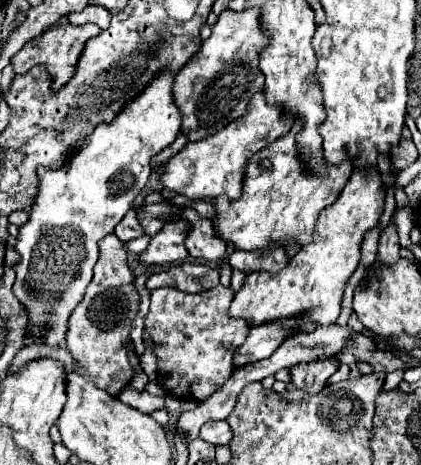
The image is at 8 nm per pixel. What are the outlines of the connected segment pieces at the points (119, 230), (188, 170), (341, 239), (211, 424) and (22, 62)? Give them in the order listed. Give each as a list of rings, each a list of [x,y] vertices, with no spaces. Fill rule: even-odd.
[[[130,211],[128,215],[124,215],[124,219],[116,225],[114,233],[120,237],[120,241],[130,241],[130,239],[136,239],[136,237],[142,237],[144,231],[142,231],[142,225],[140,221],[136,219],[136,213]]]
[[[254,93],[252,101],[248,103],[248,111],[242,117],[202,141],[188,143],[180,153],[166,161],[162,165],[160,183],[164,189],[170,189],[188,199],[214,199],[218,195],[238,199],[242,193],[246,161],[260,149],[268,147],[268,143],[280,139],[292,127],[292,123],[294,121],[286,119],[280,109],[266,103],[264,93]]]
[[[356,169],[340,197],[320,211],[312,241],[302,247],[280,273],[268,275],[258,271],[246,275],[246,283],[234,295],[228,313],[232,313],[234,319],[244,319],[248,327],[266,325],[278,319],[296,319],[300,329],[306,329],[308,325],[332,325],[342,311],[346,283],[360,263],[362,239],[366,231],[378,223],[382,209],[384,189],[380,175],[372,173],[366,177]]]
[[[208,421],[200,429],[200,439],[212,443],[212,445],[228,445],[232,439],[232,429],[226,421]]]
[[[64,23],[58,27],[52,27],[48,31],[44,31],[40,37],[34,37],[32,41],[28,41],[24,45],[24,49],[20,49],[20,53],[16,53],[12,57],[12,67],[16,75],[24,75],[26,71],[30,71],[36,65],[44,65],[50,79],[52,79],[52,89],[58,91],[62,89],[76,71],[76,65],[80,61],[80,53],[84,51],[84,45],[90,37],[96,37],[100,33],[100,29],[96,25],[72,25],[72,23]]]

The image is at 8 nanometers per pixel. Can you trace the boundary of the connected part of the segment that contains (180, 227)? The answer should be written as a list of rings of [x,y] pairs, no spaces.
[[[184,221],[166,223],[160,233],[150,239],[148,249],[140,253],[140,261],[144,265],[166,265],[184,261],[188,257],[188,249],[184,247],[186,235],[188,225],[184,225]]]

